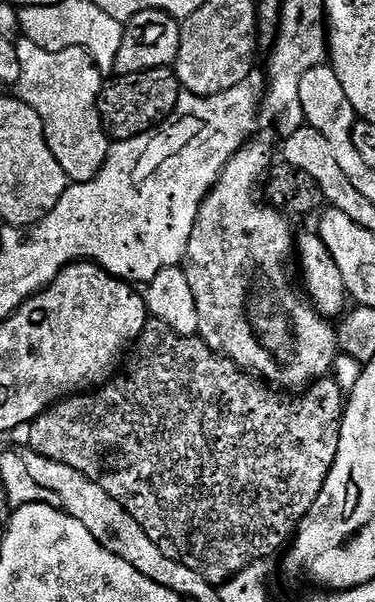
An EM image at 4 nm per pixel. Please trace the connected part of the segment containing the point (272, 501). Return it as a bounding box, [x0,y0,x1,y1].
[30,317,345,584]

